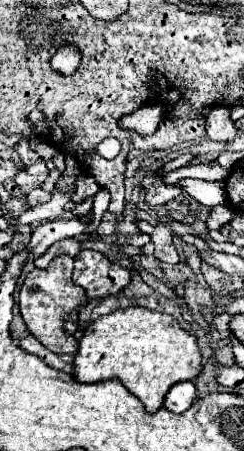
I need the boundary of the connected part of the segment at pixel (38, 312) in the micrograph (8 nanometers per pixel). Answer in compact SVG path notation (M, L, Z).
M60 255L56 257L48 269L34 269L22 289L20 289L20 313L22 313L22 319L28 327L28 331L50 351L54 351L56 355L74 355L76 349L78 349L78 343L72 335L68 335L64 331L64 317L80 307L80 305L86 305L86 293L82 287L76 287L72 283L72 265L74 265L74 259L68 257L68 255Z

